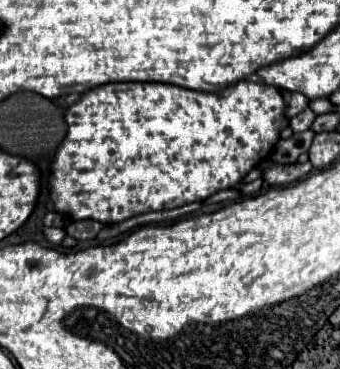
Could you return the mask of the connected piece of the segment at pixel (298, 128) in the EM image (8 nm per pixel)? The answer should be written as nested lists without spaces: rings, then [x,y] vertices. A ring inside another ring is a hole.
[[[306,108],[304,112],[296,114],[296,116],[290,120],[290,128],[292,128],[294,132],[304,132],[304,130],[310,128],[310,124],[314,122],[314,118],[316,118],[316,114],[314,114],[310,108]]]

